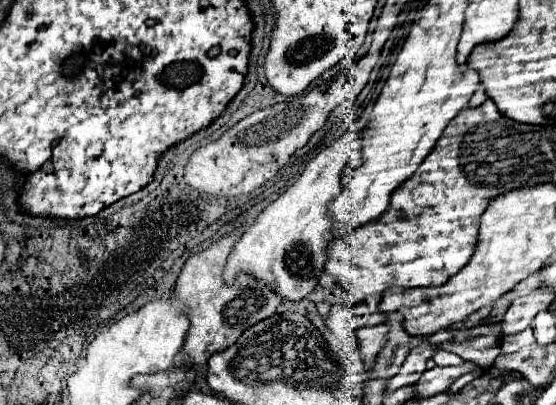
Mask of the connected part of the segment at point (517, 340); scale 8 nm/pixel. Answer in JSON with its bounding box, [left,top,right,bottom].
[500,328,535,354]

